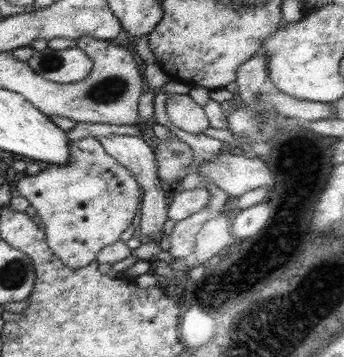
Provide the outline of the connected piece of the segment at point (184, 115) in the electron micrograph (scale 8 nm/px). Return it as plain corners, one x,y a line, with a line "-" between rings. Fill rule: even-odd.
188,94
167,95
165,113
176,129
188,135
200,135
208,127
203,109
193,102

